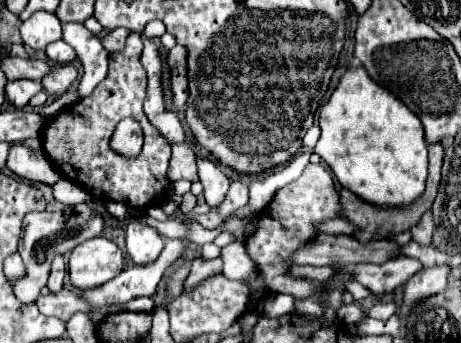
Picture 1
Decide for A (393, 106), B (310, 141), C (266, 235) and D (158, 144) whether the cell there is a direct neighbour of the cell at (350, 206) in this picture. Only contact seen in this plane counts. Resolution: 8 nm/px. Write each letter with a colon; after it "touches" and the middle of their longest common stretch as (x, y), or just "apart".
A: touches (389, 207)
B: apart
C: touches (339, 203)
D: apart

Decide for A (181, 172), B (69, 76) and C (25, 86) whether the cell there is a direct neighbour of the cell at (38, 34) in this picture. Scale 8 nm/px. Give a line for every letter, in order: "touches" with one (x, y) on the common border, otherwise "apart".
A: apart
B: apart
C: apart

